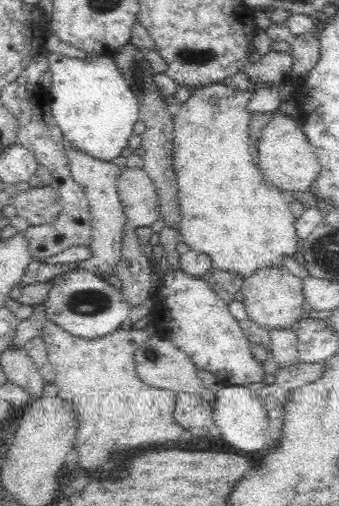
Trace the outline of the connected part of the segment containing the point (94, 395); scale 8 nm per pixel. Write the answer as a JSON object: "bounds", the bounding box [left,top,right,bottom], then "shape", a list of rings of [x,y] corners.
{"bounds":[39,321,190,470],"shape":[[[152,321],[141,329],[119,328],[111,334],[93,338],[93,340],[73,336],[52,322],[45,322],[41,328],[39,338],[45,344],[48,359],[54,366],[54,384],[58,388],[58,395],[63,400],[75,405],[75,410],[79,415],[79,430],[75,450],[78,451],[80,459],[76,466],[85,468],[85,470],[99,470],[111,462],[109,458],[117,458],[123,452],[129,454],[141,446],[175,442],[175,440],[185,440],[185,438],[190,440],[190,433],[177,424],[173,417],[177,393],[169,389],[155,388],[145,384],[137,374],[134,352],[147,339],[155,335],[156,328]]]}

